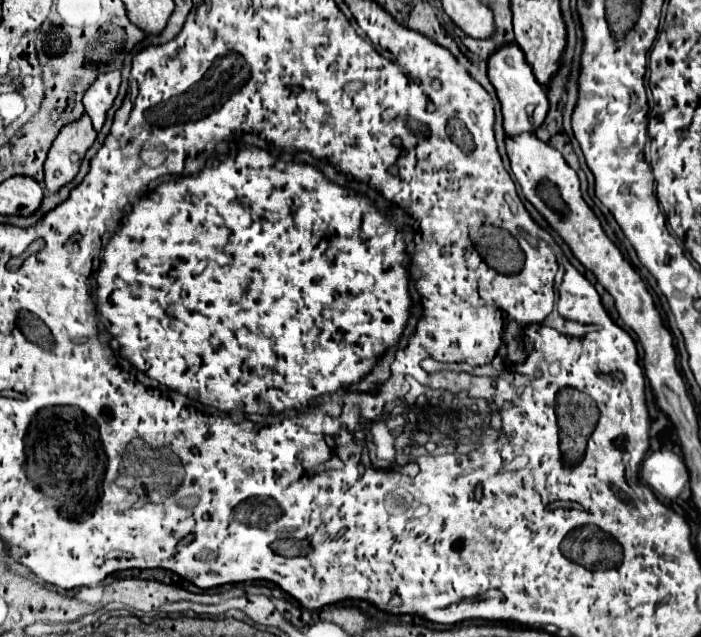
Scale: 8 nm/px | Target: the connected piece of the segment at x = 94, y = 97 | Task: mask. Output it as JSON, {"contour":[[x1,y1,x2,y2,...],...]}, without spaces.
{"contour":[[112,70,108,74,100,74,100,78,96,78,96,82,92,82,92,86,86,90,82,102,96,130,102,128,106,112,118,94,118,86,120,86,120,72]]}

